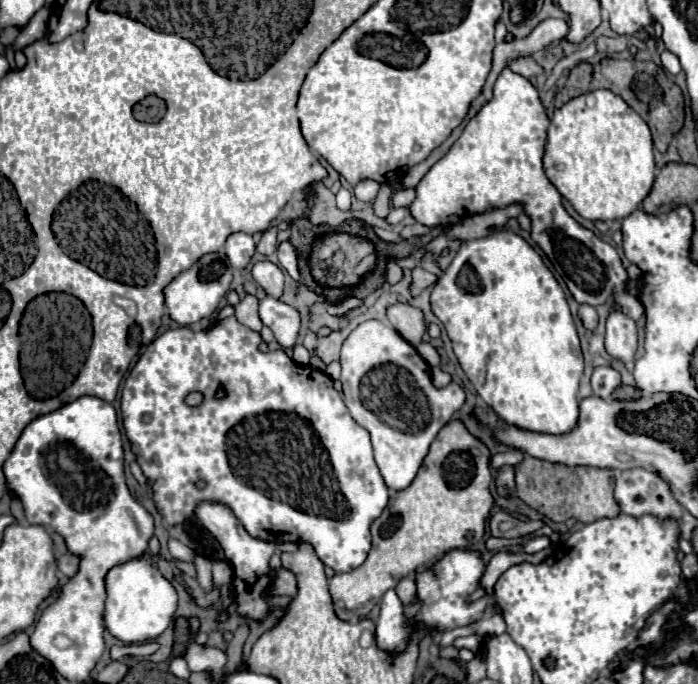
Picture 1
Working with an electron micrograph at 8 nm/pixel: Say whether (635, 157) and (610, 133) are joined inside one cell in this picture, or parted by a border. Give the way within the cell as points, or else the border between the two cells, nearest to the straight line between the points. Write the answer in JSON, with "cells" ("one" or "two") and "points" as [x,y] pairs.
{"cells":"one","points":[[629,137]]}

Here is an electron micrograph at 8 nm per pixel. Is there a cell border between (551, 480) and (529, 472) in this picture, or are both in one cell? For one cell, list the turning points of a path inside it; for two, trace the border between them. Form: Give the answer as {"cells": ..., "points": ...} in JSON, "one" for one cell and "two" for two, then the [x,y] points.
{"cells":"one","points":[[540,474]]}

